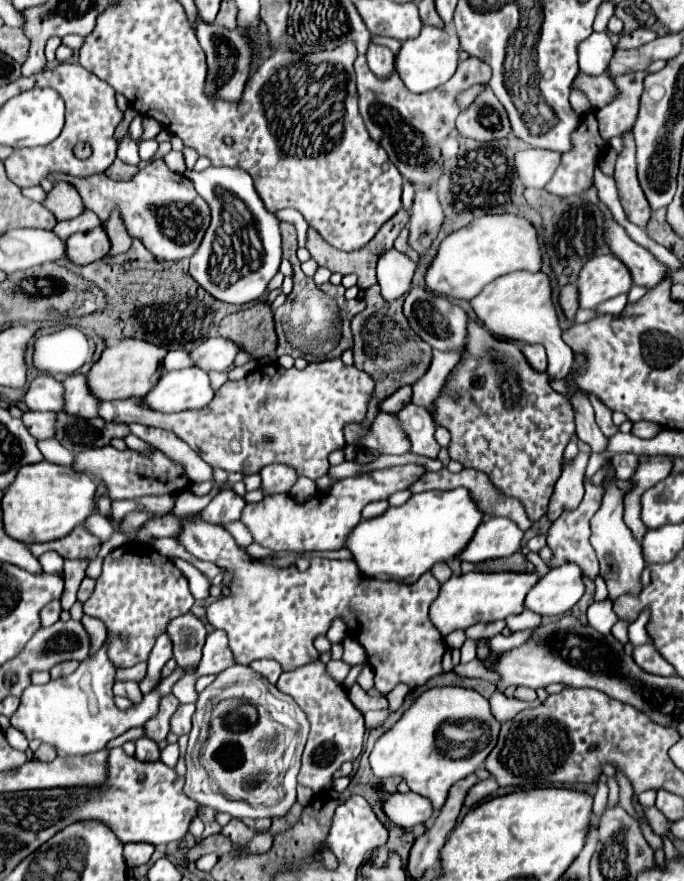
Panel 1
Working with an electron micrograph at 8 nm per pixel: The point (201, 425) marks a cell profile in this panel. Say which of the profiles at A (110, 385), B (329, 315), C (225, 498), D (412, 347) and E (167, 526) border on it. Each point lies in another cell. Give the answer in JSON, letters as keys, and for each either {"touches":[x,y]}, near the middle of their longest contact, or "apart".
{"A":{"touches":[122,398]},"B":{"touches":[325,360]},"C":"apart","D":{"touches":[366,406]},"E":"apart"}

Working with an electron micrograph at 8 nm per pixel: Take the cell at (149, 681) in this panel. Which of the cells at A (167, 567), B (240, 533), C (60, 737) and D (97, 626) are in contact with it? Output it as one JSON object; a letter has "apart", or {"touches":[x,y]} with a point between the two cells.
{"A":{"touches":[153,645]},"B":"apart","C":{"touches":[153,687]},"D":"apart"}

